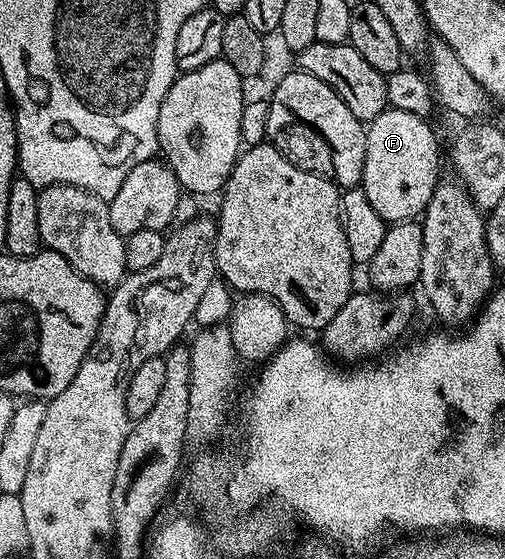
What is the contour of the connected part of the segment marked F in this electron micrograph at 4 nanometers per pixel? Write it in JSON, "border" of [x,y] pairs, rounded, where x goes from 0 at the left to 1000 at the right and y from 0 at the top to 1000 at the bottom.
{"border":[[[768,190],[747,213],[725,224],[727,252],[723,254],[723,297],[719,327],[723,354],[754,390],[768,397],[822,394],[836,388],[838,377],[857,354],[857,340],[873,320],[869,309],[869,258],[861,252],[861,236],[846,224],[848,216],[826,204],[808,204],[804,197],[786,197]]]}

